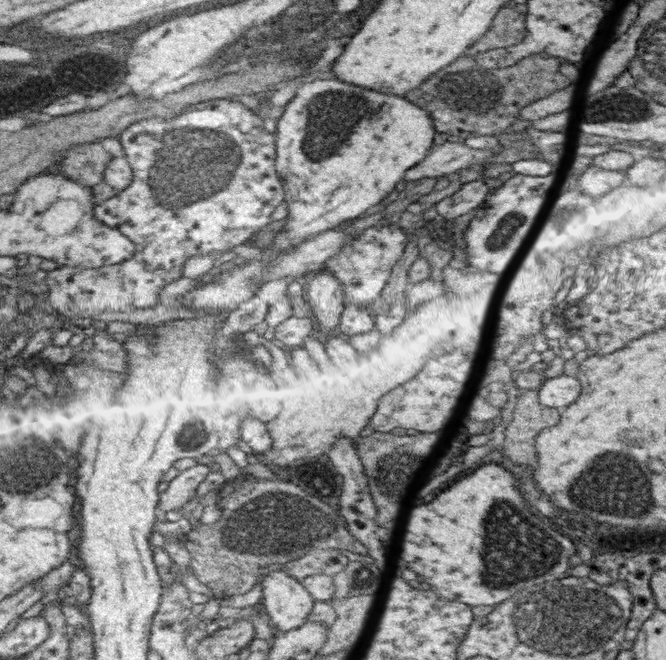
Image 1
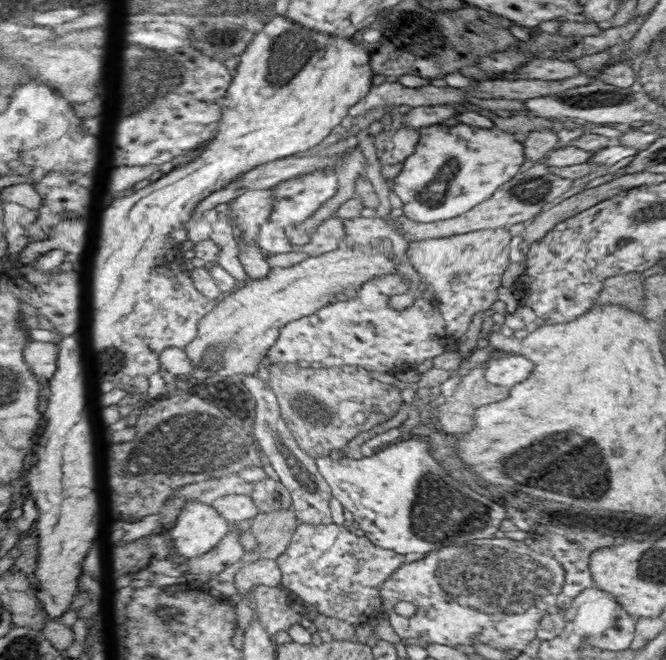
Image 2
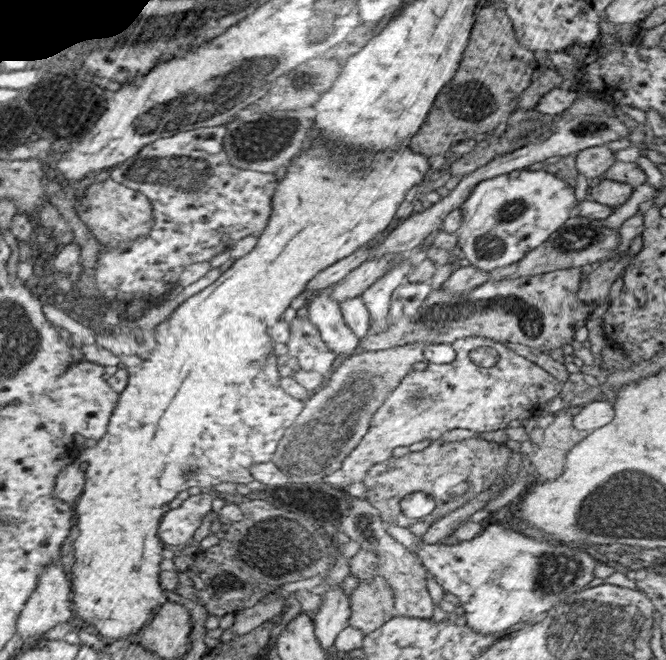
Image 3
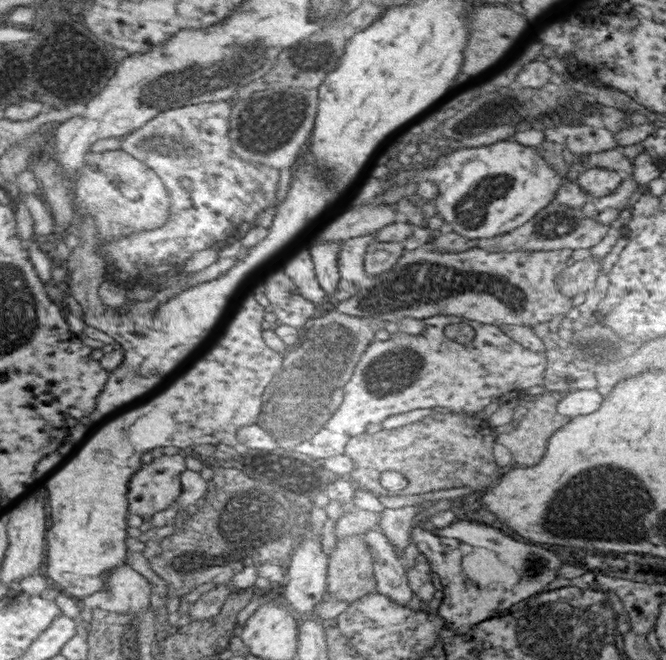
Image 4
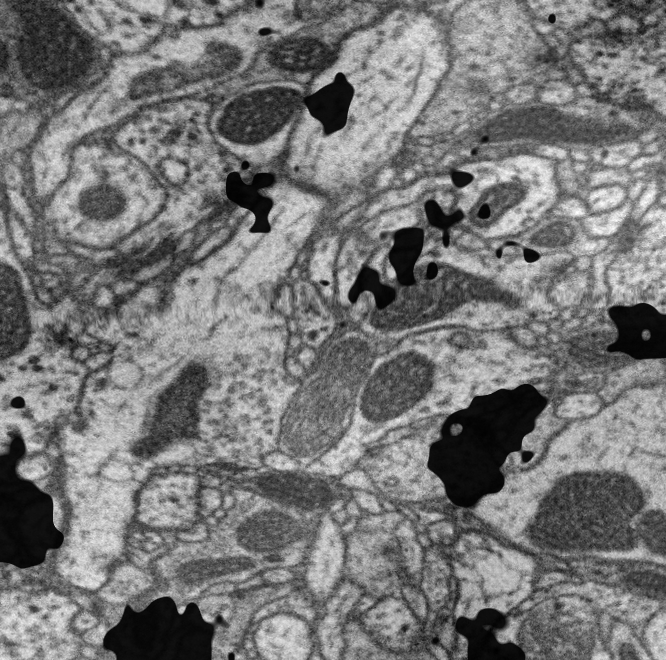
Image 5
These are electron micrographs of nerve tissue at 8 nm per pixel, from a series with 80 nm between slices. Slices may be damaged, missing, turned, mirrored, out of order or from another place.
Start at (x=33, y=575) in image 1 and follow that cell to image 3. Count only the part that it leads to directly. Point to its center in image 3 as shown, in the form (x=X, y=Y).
(x=27, y=398)

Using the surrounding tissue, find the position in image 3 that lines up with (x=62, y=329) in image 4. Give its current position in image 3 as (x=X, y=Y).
(x=72, y=354)

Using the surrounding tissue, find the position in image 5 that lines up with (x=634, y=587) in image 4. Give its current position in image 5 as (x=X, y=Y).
(x=623, y=592)

